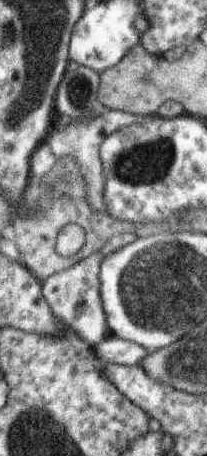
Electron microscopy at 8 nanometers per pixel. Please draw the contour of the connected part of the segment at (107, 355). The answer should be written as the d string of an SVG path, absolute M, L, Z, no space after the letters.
M108 335L96 346L98 357L107 364L137 366L149 354L139 343L130 342L115 335Z

